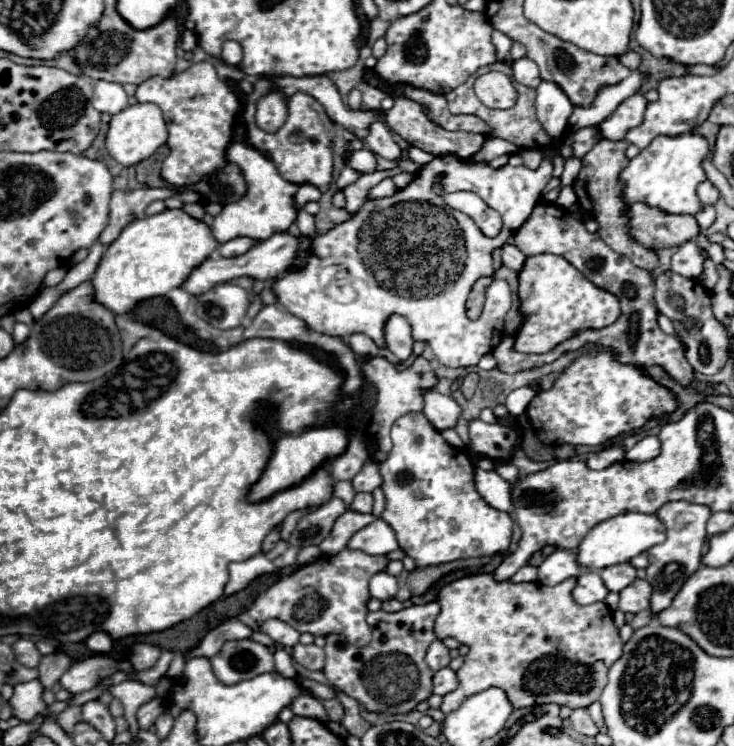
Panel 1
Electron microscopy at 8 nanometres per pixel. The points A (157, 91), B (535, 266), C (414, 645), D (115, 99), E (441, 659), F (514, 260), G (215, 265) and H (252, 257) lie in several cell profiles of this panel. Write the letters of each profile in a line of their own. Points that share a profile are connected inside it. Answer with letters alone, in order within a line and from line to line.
A
B
C
D
E
F
G H

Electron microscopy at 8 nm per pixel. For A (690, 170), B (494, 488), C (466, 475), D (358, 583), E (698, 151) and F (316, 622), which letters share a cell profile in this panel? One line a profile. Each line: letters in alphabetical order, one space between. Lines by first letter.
A E
B
C
D F

